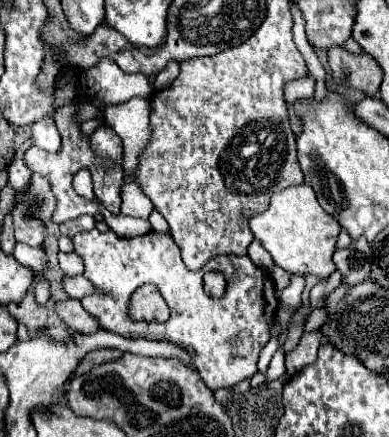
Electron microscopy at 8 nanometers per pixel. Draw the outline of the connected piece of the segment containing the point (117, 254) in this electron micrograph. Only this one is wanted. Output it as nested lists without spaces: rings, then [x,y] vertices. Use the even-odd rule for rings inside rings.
[[[96,229],[88,231],[88,233],[78,233],[74,239],[74,251],[82,257],[84,261],[84,277],[92,281],[92,285],[98,289],[98,293],[94,295],[86,295],[80,299],[84,311],[88,311],[94,319],[98,319],[100,327],[106,331],[114,331],[122,337],[128,339],[156,339],[156,341],[170,341],[182,349],[194,351],[196,353],[196,363],[198,363],[198,373],[204,379],[204,383],[212,389],[220,389],[220,387],[234,387],[236,383],[250,379],[258,369],[258,353],[260,349],[268,343],[270,335],[268,335],[268,323],[276,313],[278,307],[278,299],[276,299],[276,291],[274,291],[274,283],[270,279],[270,275],[256,267],[250,257],[228,257],[228,255],[218,255],[218,259],[210,259],[208,265],[204,265],[198,271],[190,271],[178,251],[178,245],[174,243],[174,239],[170,239],[170,235],[164,233],[156,233],[150,231],[142,237],[118,237],[116,233],[108,231],[108,233],[100,233]],[[206,271],[222,271],[226,275],[228,281],[228,289],[226,295],[222,299],[212,299],[204,293],[202,287],[202,275]],[[144,283],[154,283],[162,297],[166,299],[166,303],[170,305],[170,319],[166,323],[136,323],[130,321],[126,315],[126,303],[130,299],[130,295]]]

